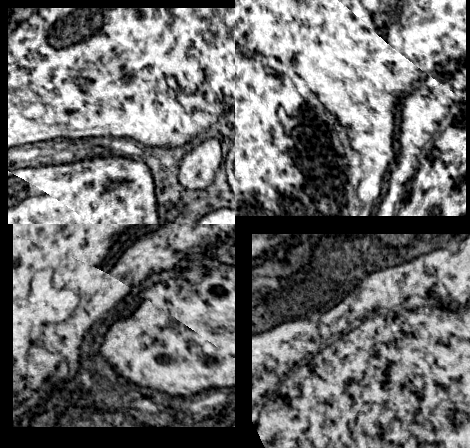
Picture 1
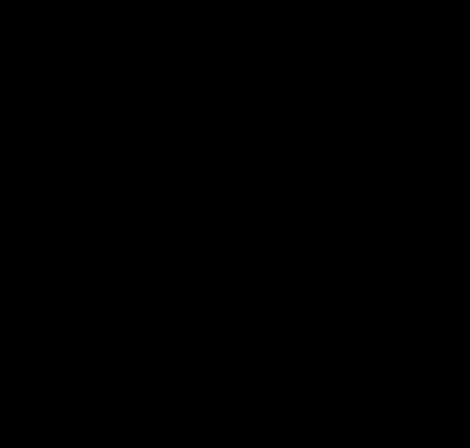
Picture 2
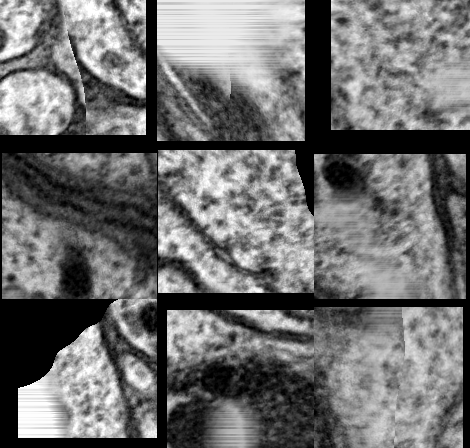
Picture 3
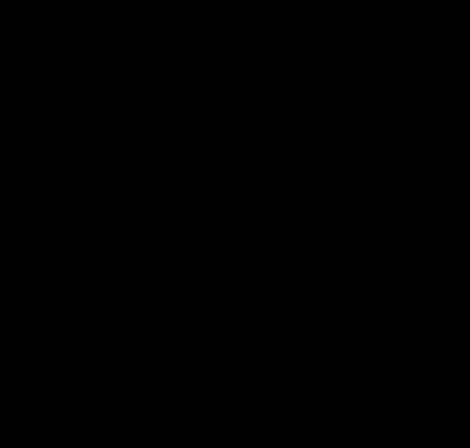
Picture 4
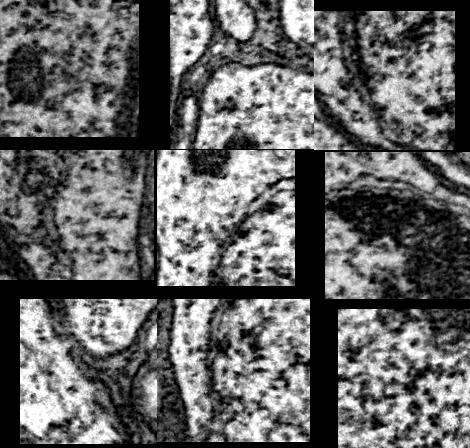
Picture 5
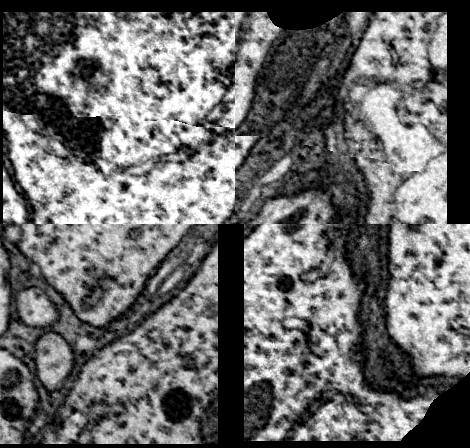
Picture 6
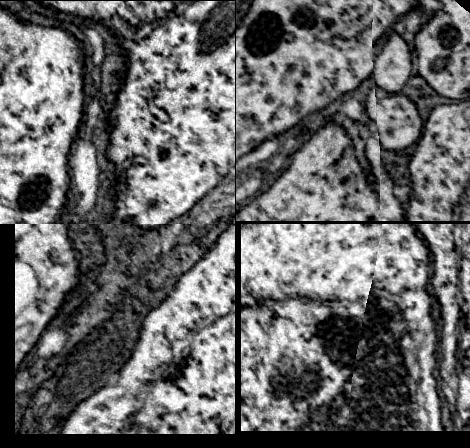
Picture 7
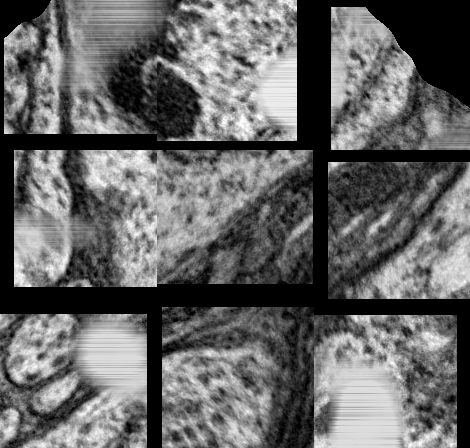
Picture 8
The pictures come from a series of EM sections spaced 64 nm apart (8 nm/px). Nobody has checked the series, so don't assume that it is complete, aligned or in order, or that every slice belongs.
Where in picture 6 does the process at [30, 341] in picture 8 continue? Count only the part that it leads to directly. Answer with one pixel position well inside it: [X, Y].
[35, 308]

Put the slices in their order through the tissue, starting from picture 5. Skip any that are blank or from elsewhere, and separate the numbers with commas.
5, 1, 6, 7, 3, 8

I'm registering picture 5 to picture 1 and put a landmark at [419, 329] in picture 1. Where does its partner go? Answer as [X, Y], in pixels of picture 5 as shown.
[250, 327]

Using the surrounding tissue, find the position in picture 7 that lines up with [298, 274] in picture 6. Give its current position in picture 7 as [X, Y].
[148, 159]

